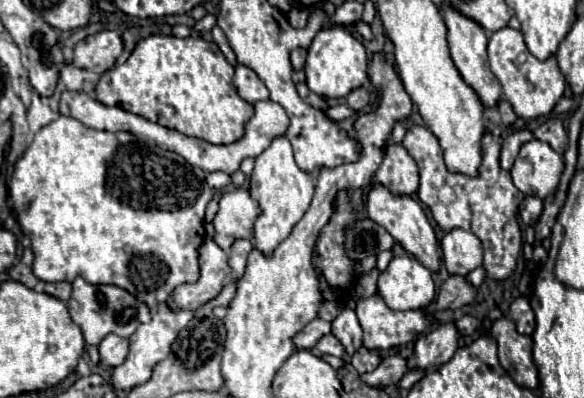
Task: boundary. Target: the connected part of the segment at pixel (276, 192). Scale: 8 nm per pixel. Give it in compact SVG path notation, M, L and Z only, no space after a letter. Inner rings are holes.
M275 137L273 143L255 159L255 169L249 177L249 191L251 191L251 197L261 207L261 213L253 223L255 249L261 251L263 255L273 255L275 247L283 239L287 239L295 223L309 209L313 191L315 191L313 177L297 167L293 159L293 149L287 137Z

